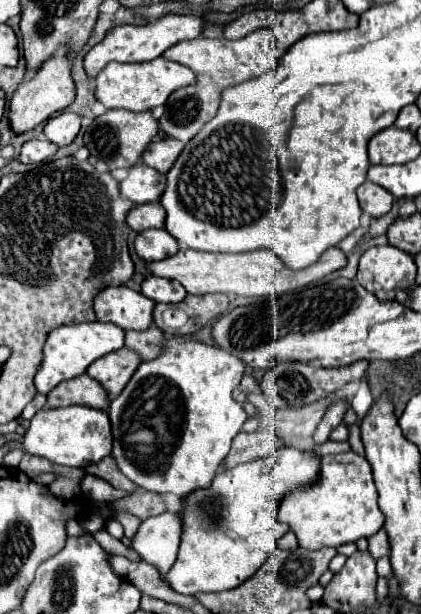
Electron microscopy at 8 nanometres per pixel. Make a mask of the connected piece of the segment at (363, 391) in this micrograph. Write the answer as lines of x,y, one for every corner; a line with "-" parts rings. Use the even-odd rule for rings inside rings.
366,374
360,378
360,388
356,392
356,396
352,398
352,408
356,410
358,418
362,418
362,414
366,412
366,408
370,408
372,404
372,392
370,392
370,386
368,386
368,380
366,380

